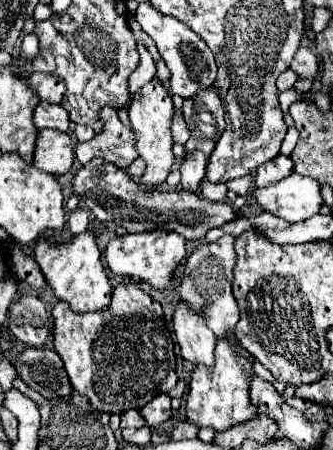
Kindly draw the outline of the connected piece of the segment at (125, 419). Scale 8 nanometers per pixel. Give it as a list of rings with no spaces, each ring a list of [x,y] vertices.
[[[130,409],[130,411],[126,411],[124,415],[122,415],[122,421],[120,421],[120,427],[124,429],[124,427],[144,427],[146,423],[144,423],[144,417],[138,413],[138,411],[134,411],[134,409]]]

